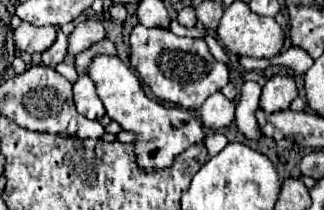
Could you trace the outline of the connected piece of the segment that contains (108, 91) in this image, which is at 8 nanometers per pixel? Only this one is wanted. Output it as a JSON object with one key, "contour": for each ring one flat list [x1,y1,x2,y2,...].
{"contour":[[97,55,89,65,89,77,97,85,97,93,105,105,107,115,117,121,123,131,135,133,135,161,141,171,155,173,157,169,169,169,177,155,181,155,189,145,205,141,205,131,201,121,187,109,165,107,149,99,139,83,135,71,131,71,119,57]]}

